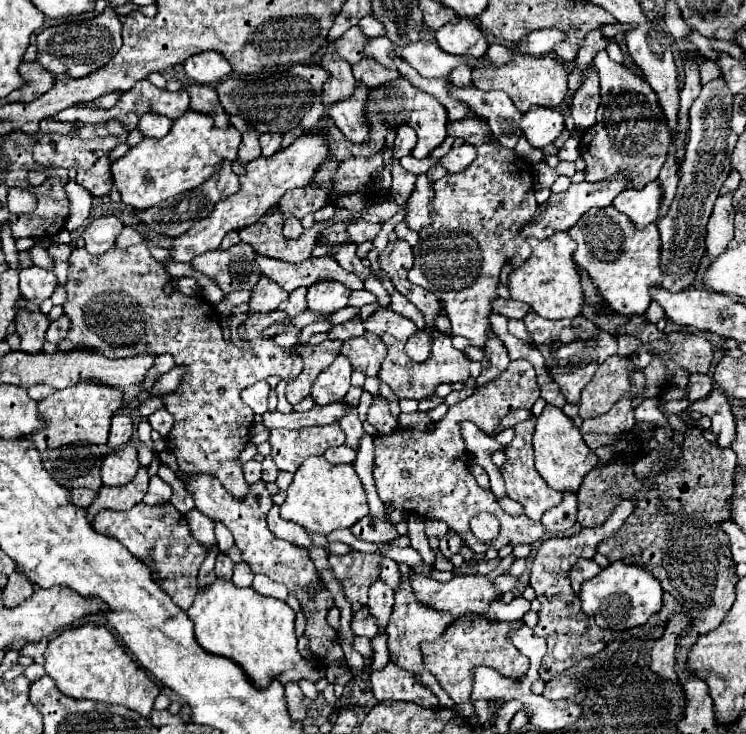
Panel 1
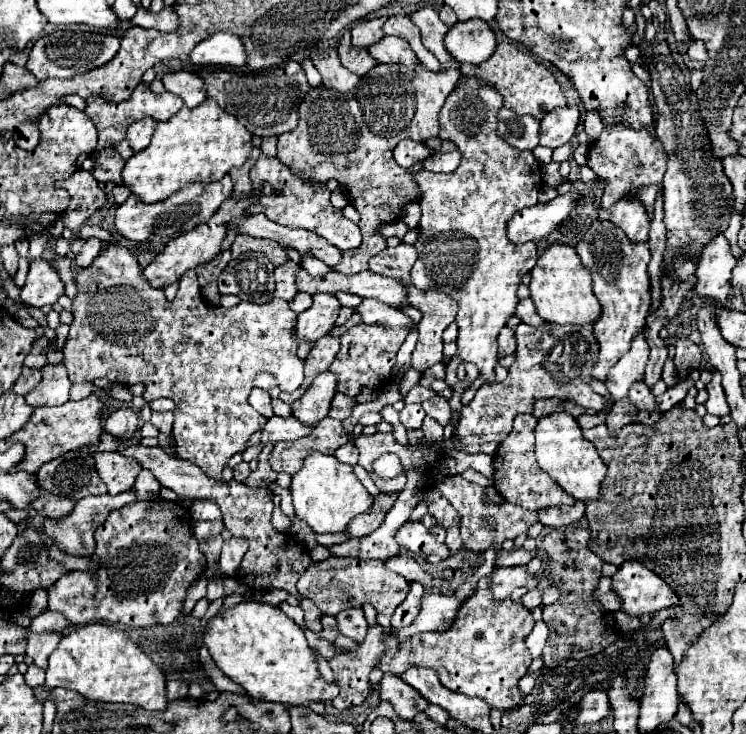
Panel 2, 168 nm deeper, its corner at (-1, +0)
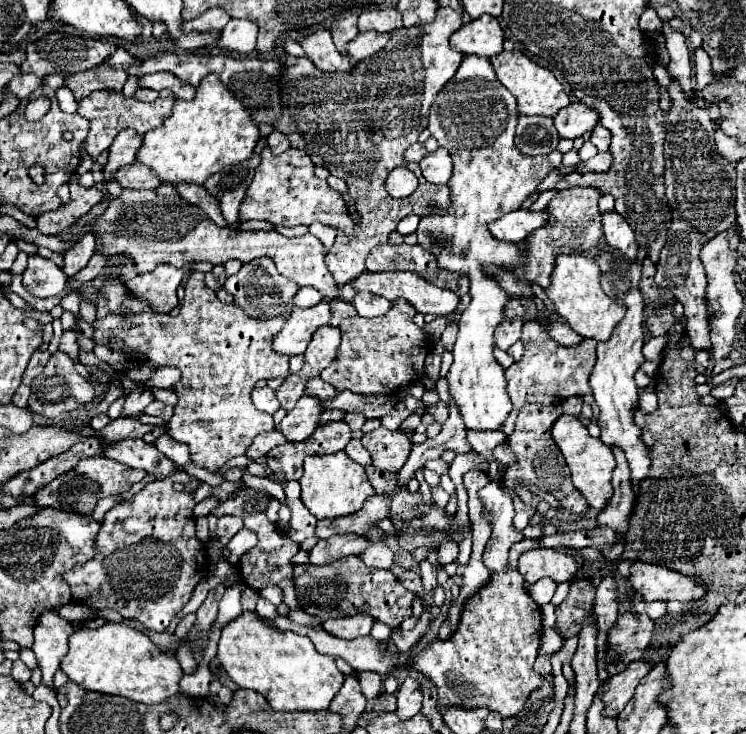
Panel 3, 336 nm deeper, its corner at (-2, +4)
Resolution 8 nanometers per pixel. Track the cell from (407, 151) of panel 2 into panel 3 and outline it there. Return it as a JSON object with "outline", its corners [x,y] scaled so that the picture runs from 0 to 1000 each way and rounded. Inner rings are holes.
{"outline":[[[556,195],[556,198],[551,198],[548,203],[543,203],[540,217],[543,217],[546,222],[562,222],[562,219],[564,219],[570,211],[572,211],[570,198],[567,198],[567,195]]]}

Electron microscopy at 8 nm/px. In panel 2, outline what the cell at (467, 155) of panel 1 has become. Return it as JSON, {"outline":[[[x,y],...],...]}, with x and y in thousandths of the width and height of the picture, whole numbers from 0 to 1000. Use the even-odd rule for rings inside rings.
{"outline":[[[601,206],[601,208],[584,208],[582,214],[574,214],[568,219],[571,233],[582,236],[606,236],[617,222],[617,208],[614,206]]]}

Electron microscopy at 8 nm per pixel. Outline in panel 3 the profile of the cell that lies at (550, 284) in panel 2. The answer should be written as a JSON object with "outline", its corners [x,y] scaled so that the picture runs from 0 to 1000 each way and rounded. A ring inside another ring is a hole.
{"outline":[[[763,345],[744,350],[744,364],[739,372],[739,386],[731,394],[731,402],[741,410],[749,432],[779,459],[792,459],[798,465],[814,465],[822,454],[822,446],[835,435],[835,416],[816,407],[803,388],[803,364],[795,353],[779,345]]]}

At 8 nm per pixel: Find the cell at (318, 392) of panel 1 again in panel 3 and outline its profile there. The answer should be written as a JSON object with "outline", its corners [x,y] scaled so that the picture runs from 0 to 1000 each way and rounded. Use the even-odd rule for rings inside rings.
{"outline":[[[406,538],[401,541],[398,552],[385,560],[382,571],[371,579],[371,584],[379,587],[387,601],[409,601],[422,587],[430,563],[433,554],[428,552],[428,541]]]}

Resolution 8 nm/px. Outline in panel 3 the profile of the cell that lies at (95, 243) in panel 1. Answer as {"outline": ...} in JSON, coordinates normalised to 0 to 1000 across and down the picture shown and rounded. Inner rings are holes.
{"outline":[[[117,317],[114,323],[106,326],[106,331],[101,331],[101,334],[84,347],[84,353],[87,353],[87,361],[84,361],[87,375],[98,377],[109,364],[114,364],[114,361],[119,358],[119,353],[122,353],[125,342],[127,342],[127,323],[125,323],[122,317]]]}

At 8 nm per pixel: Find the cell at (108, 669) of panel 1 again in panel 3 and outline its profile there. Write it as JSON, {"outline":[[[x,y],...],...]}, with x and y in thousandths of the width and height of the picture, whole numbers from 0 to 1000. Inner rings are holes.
{"outline":[[[168,849],[101,860],[92,873],[92,887],[82,901],[82,914],[117,941],[162,947],[194,960],[218,958],[224,950],[240,944],[240,925],[245,922],[235,892],[216,890],[194,862]]]}

